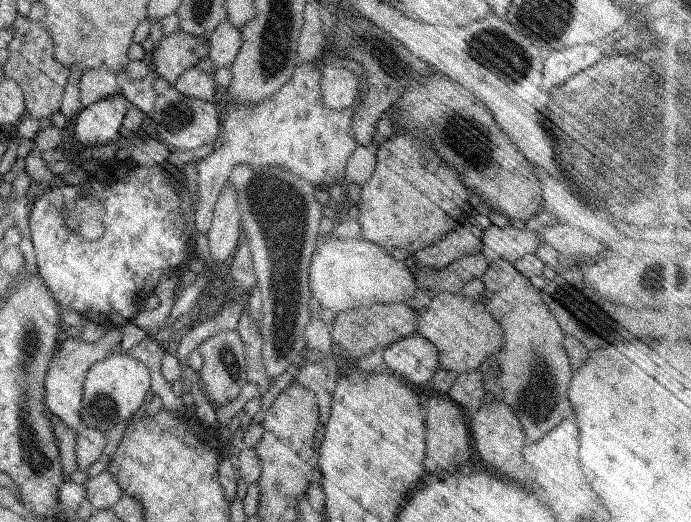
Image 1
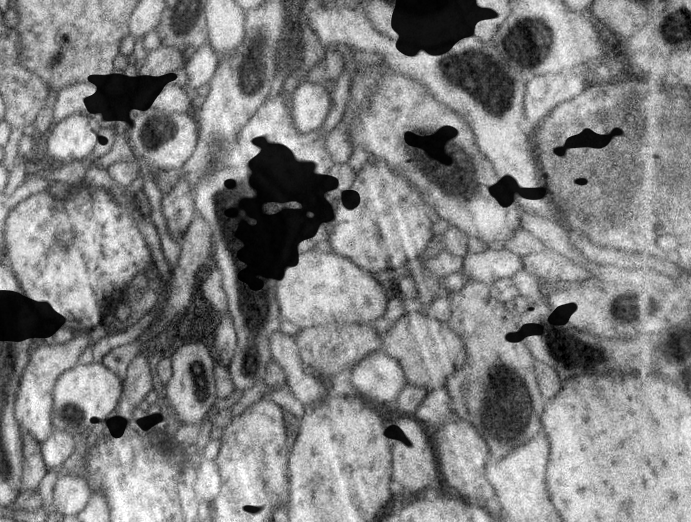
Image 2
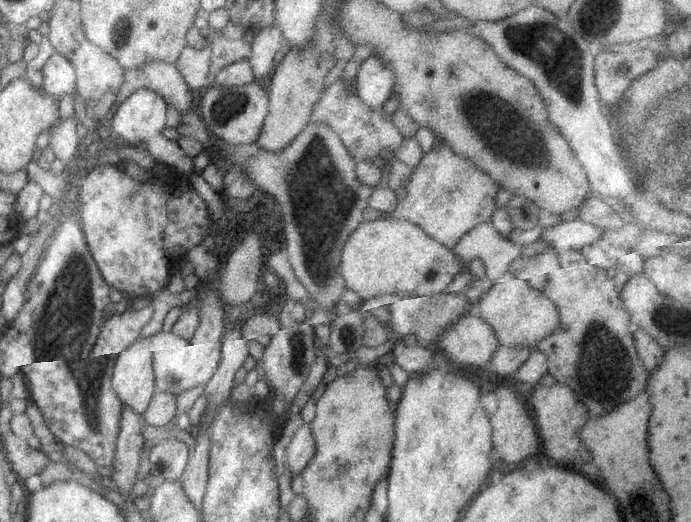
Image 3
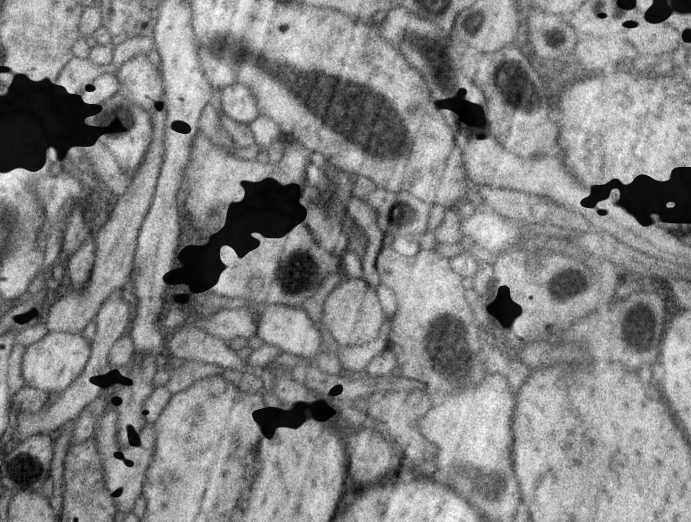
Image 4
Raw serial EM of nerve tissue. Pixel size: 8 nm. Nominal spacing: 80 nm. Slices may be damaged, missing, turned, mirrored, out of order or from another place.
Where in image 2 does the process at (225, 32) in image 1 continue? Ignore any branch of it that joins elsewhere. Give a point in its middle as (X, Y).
(200, 65)

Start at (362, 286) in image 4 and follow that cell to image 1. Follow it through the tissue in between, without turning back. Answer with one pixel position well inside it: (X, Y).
(464, 334)

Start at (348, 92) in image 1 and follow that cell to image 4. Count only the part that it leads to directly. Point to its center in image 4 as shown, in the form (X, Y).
(236, 104)

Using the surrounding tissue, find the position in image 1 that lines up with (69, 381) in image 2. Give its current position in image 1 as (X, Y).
(98, 374)

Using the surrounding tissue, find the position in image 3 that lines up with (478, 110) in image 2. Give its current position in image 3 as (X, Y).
(550, 82)

